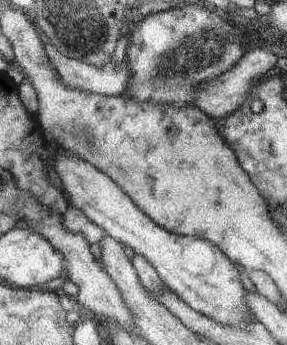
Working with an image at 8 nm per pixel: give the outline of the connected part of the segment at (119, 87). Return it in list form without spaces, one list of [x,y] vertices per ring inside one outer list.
[[[52,45],[45,46],[45,51],[62,82],[70,88],[115,97],[122,95],[127,87],[130,72],[126,59],[121,64],[110,60],[96,68],[65,57]]]

